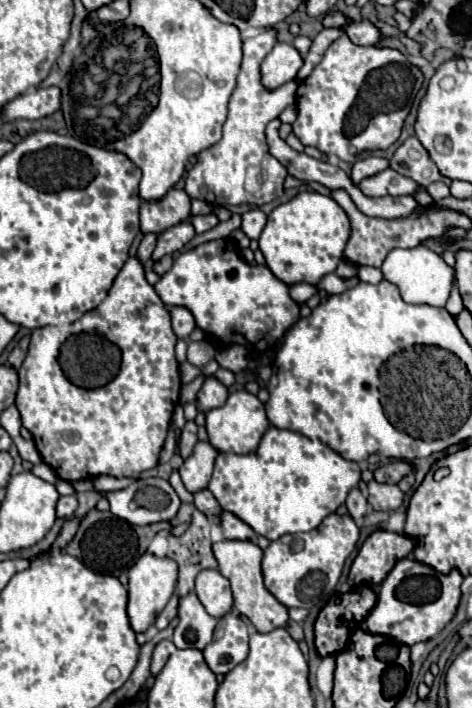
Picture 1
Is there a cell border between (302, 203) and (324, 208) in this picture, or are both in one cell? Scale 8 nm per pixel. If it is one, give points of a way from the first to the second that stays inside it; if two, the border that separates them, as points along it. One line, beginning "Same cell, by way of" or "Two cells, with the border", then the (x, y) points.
Same cell, by way of (313, 208)

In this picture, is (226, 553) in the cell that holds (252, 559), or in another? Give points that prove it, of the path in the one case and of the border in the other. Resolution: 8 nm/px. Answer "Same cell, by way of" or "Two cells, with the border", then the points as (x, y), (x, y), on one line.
Same cell, by way of (229, 555)

